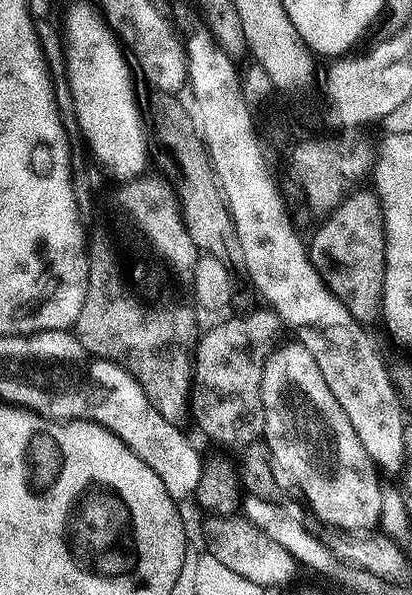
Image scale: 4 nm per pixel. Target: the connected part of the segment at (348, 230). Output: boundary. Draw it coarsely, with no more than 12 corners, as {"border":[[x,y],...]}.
{"border":[[350,191],[307,244],[331,294],[379,316],[385,223],[377,193]]}

